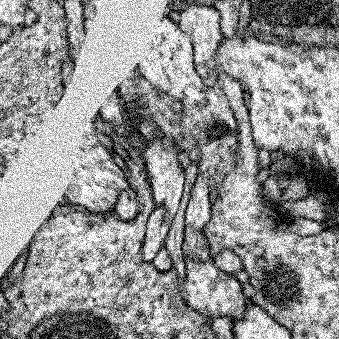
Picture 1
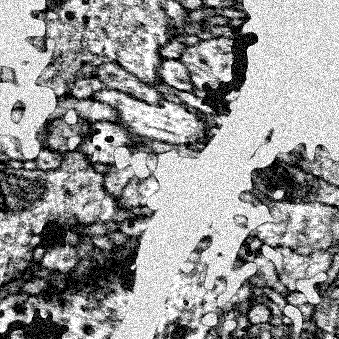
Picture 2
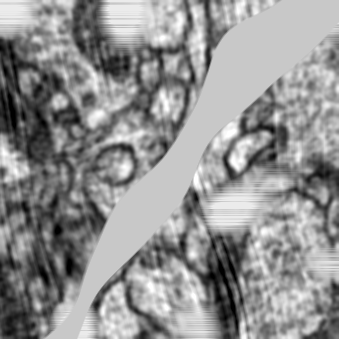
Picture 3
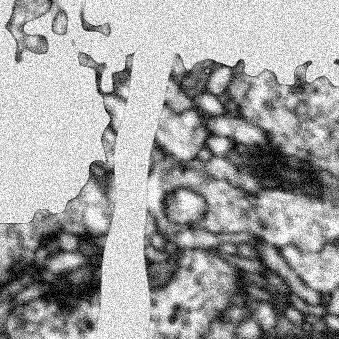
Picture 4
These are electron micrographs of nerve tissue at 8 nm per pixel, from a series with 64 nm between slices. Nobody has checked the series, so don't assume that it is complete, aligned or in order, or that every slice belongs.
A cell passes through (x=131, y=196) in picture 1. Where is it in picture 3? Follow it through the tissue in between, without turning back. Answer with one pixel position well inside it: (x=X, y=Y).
(x=281, y=183)

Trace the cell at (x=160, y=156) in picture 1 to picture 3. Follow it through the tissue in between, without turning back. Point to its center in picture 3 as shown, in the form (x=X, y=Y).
(x=205, y=175)

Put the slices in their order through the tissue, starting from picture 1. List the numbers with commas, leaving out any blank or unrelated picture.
1, 2, 4, 3

